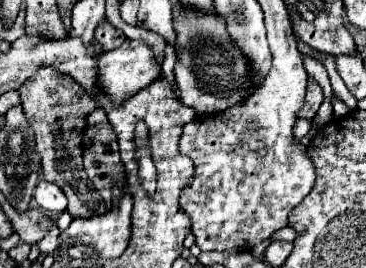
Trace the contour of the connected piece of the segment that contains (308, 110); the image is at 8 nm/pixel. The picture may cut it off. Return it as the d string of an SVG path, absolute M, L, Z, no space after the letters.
M309 76L309 80L307 80L305 104L303 104L303 108L297 112L297 114L299 114L299 118L307 118L307 120L311 120L311 118L315 116L315 112L319 110L321 102L323 102L323 92L321 92L321 86L315 82L315 78L311 78L311 76Z

